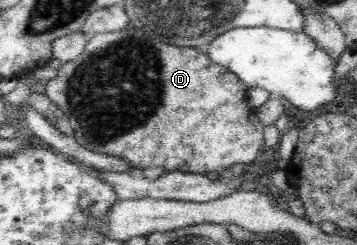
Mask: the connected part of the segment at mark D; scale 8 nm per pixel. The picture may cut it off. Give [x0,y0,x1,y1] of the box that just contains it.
[43,28,264,175]

